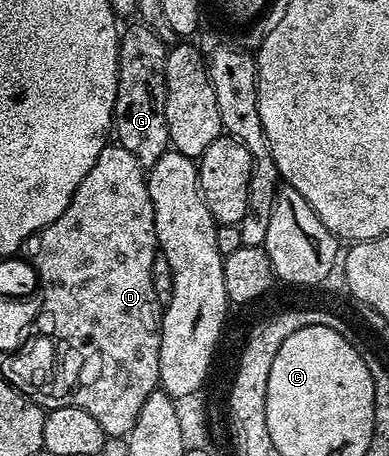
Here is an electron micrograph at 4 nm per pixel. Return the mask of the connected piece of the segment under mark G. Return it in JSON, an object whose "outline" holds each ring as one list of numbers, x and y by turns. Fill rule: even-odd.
{"outline":[[134,23,122,30,119,38,119,82,117,83,117,95,115,96,115,116,113,118,113,133,118,144,125,147,135,156,145,167,157,163,161,155,169,149,169,131,165,123,165,63,167,62,168,42,163,42,164,38,150,29,148,25]]}

